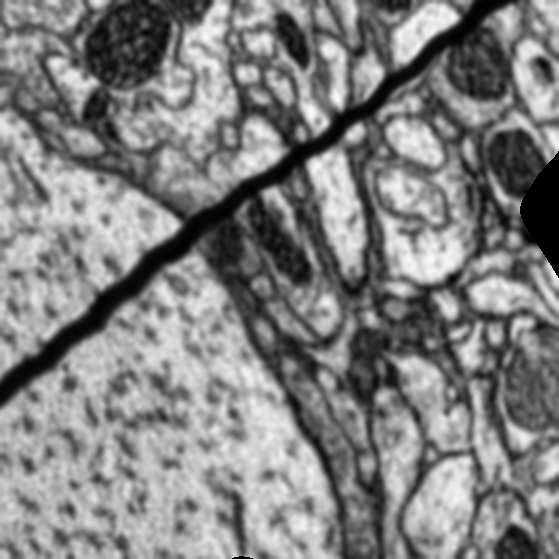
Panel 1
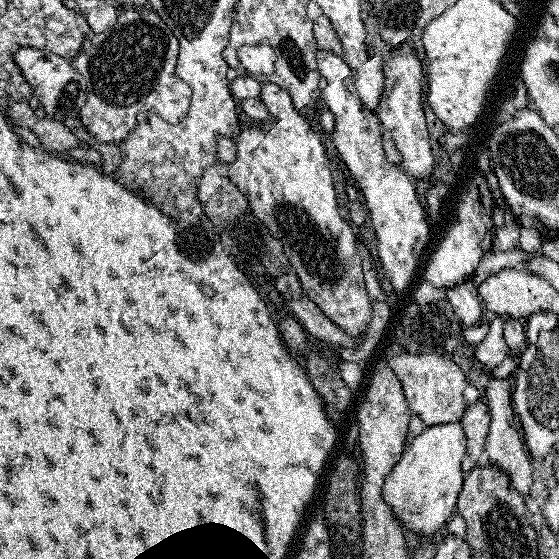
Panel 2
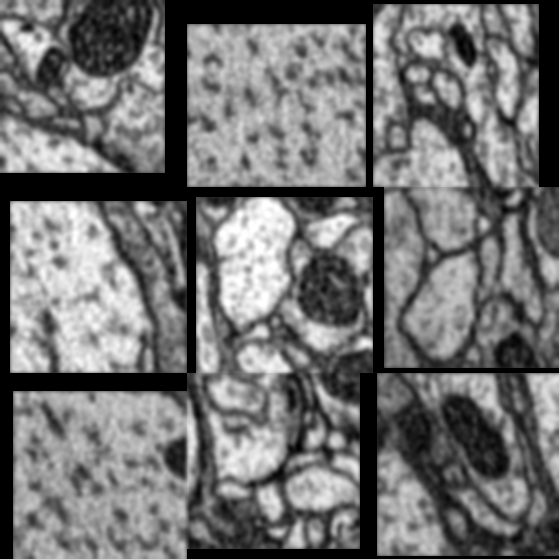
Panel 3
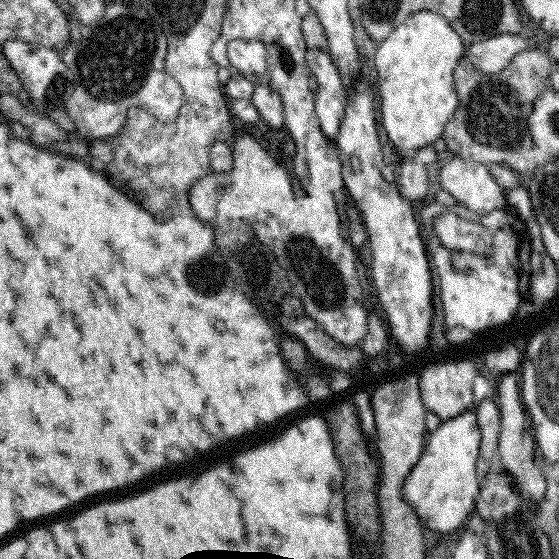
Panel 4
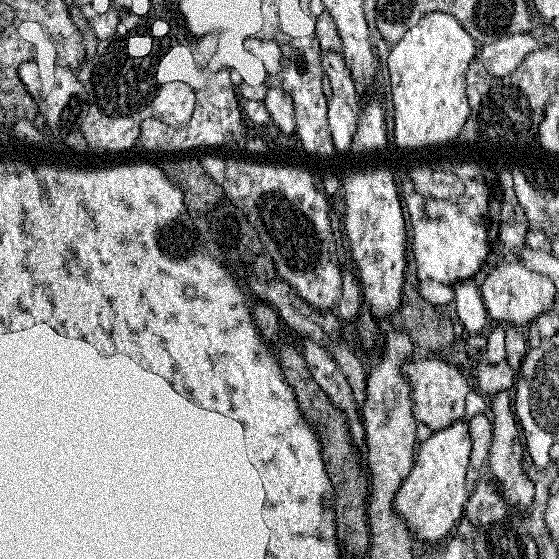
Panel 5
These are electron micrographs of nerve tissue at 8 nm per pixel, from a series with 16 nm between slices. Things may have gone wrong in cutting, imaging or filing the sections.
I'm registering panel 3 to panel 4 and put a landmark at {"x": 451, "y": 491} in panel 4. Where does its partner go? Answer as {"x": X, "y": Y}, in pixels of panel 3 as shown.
{"x": 451, "y": 320}

